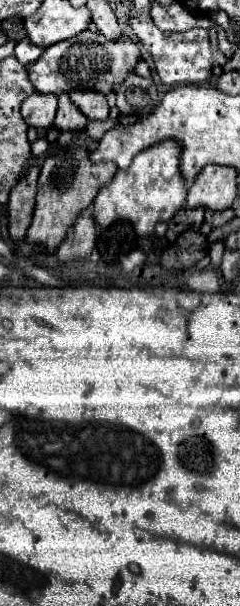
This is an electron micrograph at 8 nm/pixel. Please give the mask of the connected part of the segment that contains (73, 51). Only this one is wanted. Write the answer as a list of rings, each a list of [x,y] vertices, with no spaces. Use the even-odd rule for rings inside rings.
[[[85,29],[83,33],[79,33],[79,37],[59,41],[51,45],[51,49],[45,49],[45,53],[27,67],[27,73],[35,91],[39,93],[59,95],[75,89],[97,89],[97,93],[105,93],[105,97],[109,97],[119,89],[121,81],[125,81],[127,75],[135,73],[135,65],[139,61],[143,61],[141,51],[137,43],[127,35],[121,35],[119,39],[107,39],[101,33]]]

